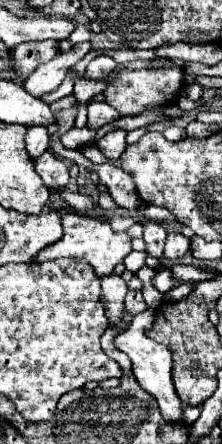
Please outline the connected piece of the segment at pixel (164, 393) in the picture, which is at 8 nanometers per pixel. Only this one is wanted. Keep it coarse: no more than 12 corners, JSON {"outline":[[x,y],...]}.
{"outline":[[154,309],[114,337],[166,421],[184,421],[172,385],[172,355],[146,335]]}

